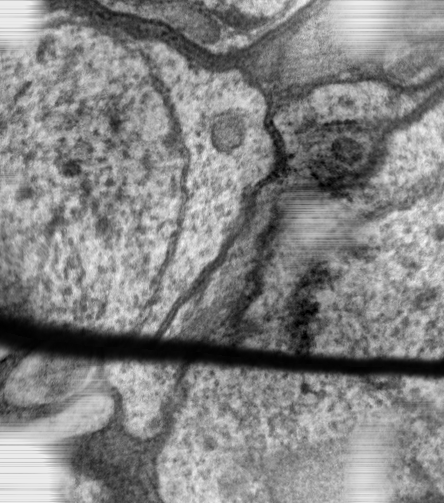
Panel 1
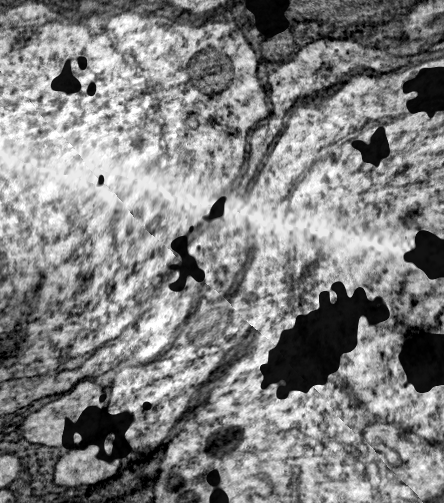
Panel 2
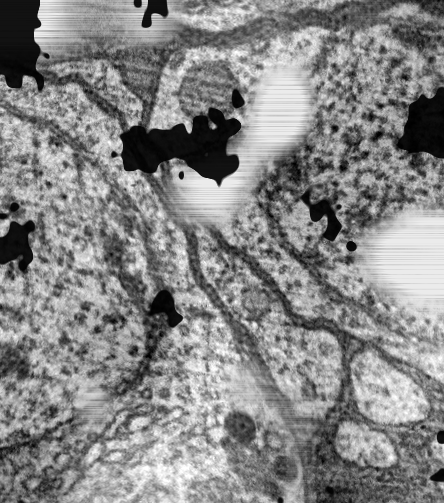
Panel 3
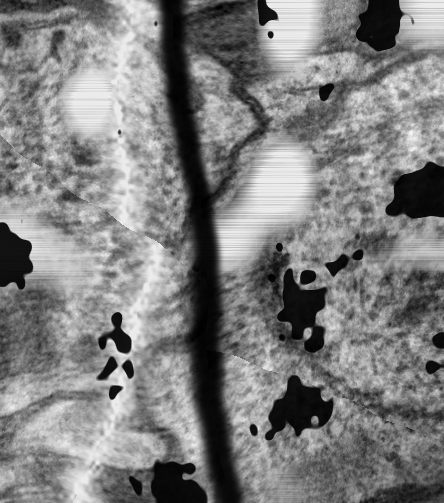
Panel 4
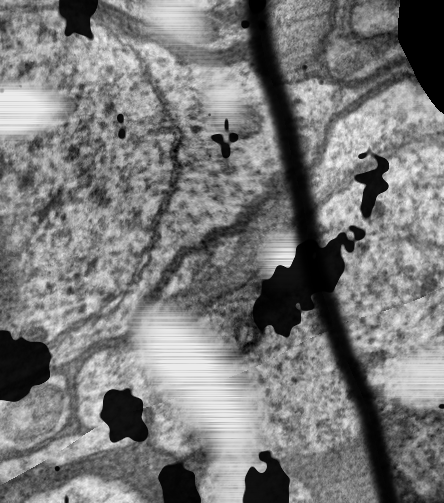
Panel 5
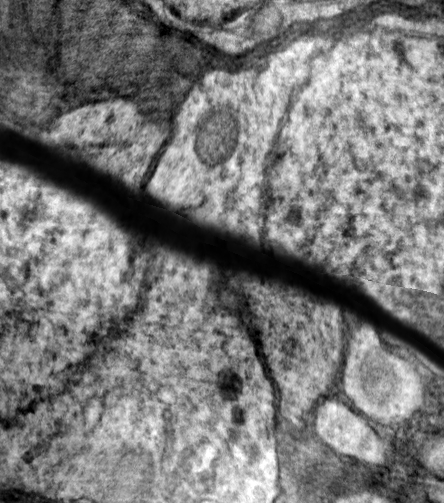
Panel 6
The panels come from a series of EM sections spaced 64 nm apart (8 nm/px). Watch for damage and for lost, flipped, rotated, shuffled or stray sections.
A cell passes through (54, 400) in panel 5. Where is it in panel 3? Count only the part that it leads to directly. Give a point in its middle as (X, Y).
(382, 394)

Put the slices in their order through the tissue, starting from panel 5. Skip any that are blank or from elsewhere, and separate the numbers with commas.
5, 1, 4, 6, 2, 3

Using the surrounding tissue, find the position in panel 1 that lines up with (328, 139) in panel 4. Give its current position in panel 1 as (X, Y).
(367, 188)

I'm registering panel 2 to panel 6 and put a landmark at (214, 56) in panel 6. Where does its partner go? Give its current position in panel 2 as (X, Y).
(219, 11)

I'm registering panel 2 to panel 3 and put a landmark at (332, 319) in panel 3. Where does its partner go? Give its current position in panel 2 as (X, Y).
(123, 356)

